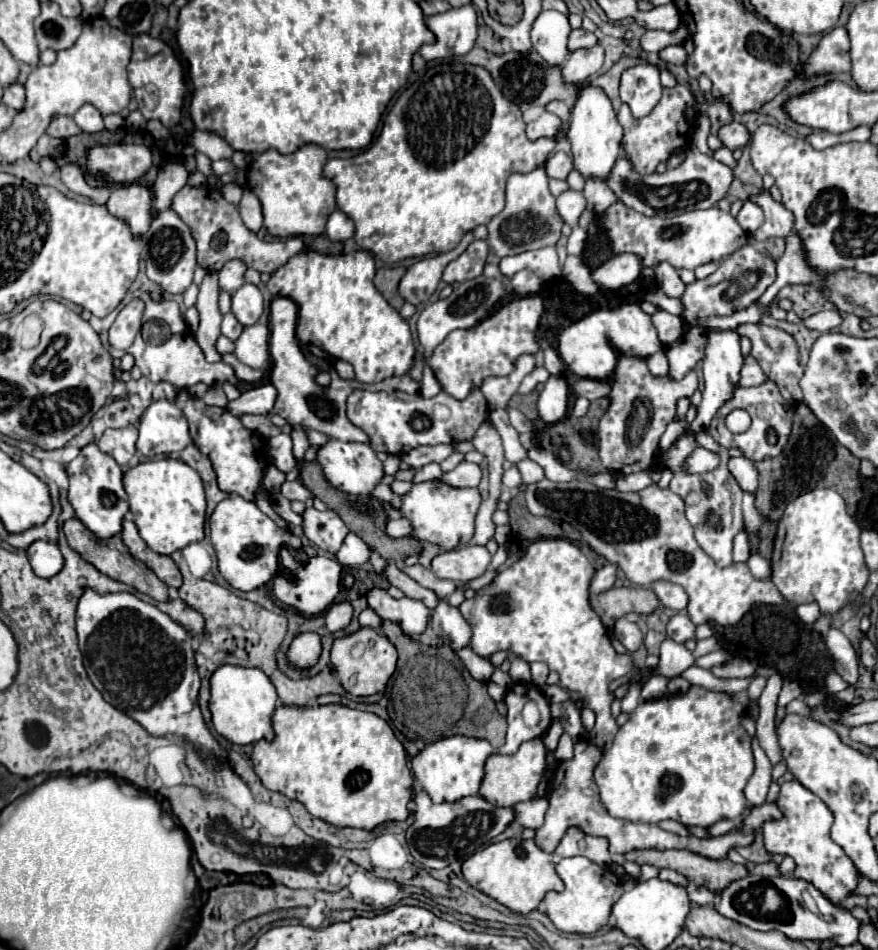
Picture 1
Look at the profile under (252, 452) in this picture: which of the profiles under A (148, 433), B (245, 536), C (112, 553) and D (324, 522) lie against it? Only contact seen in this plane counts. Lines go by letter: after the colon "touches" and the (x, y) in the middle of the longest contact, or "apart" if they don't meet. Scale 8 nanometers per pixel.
A: touches (187, 422)
B: touches (241, 496)
C: apart
D: apart

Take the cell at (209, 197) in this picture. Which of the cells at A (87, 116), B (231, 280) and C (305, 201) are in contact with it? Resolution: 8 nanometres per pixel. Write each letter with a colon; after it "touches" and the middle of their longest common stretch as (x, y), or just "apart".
A: apart
B: touches (234, 259)
C: touches (287, 237)

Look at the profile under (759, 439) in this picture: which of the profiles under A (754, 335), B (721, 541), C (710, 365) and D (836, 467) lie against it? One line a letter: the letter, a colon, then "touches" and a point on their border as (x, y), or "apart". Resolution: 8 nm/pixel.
A: touches (781, 393)
B: touches (716, 441)
C: touches (720, 407)
D: touches (786, 442)

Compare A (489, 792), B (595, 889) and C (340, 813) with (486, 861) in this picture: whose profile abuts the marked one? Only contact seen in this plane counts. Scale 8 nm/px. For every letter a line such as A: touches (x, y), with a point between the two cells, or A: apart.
A: apart
B: touches (554, 890)
C: apart

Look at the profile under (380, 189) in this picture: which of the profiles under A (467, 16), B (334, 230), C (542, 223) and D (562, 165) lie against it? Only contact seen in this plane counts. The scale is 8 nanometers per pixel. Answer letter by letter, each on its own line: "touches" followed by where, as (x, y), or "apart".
A: touches (444, 59)
B: touches (350, 219)
C: touches (505, 188)
D: touches (548, 156)

